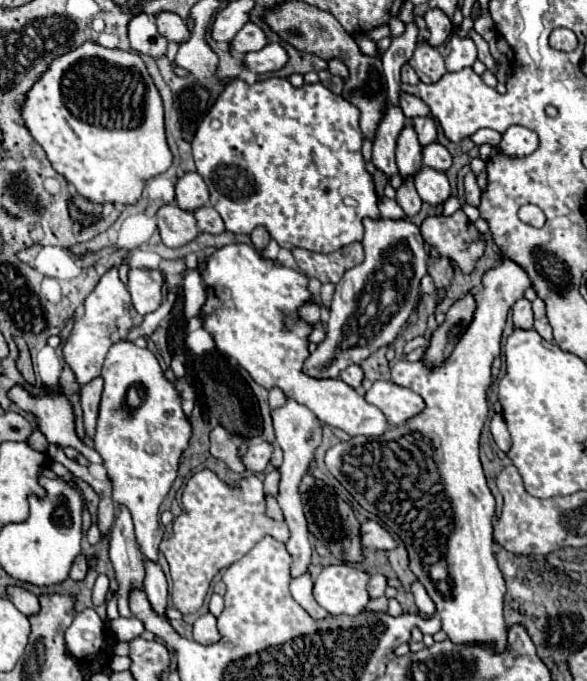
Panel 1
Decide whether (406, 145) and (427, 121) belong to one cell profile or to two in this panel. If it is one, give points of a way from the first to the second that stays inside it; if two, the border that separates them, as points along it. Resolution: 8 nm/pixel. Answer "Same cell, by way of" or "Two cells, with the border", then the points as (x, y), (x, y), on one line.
Two cells, with the border (412, 119), (416, 135), (418, 136), (419, 142), (421, 143), (422, 147)

